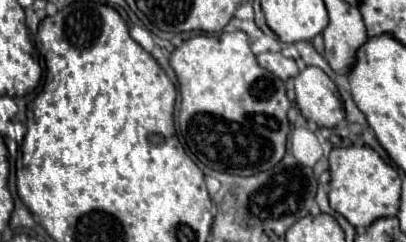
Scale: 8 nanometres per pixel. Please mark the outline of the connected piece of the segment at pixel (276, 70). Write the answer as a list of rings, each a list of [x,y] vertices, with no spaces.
[[[265,52],[265,54],[259,54],[257,56],[257,62],[259,62],[259,66],[263,66],[269,72],[273,72],[281,80],[287,80],[287,78],[293,78],[293,76],[299,74],[295,60],[293,58],[285,58],[281,52]]]

